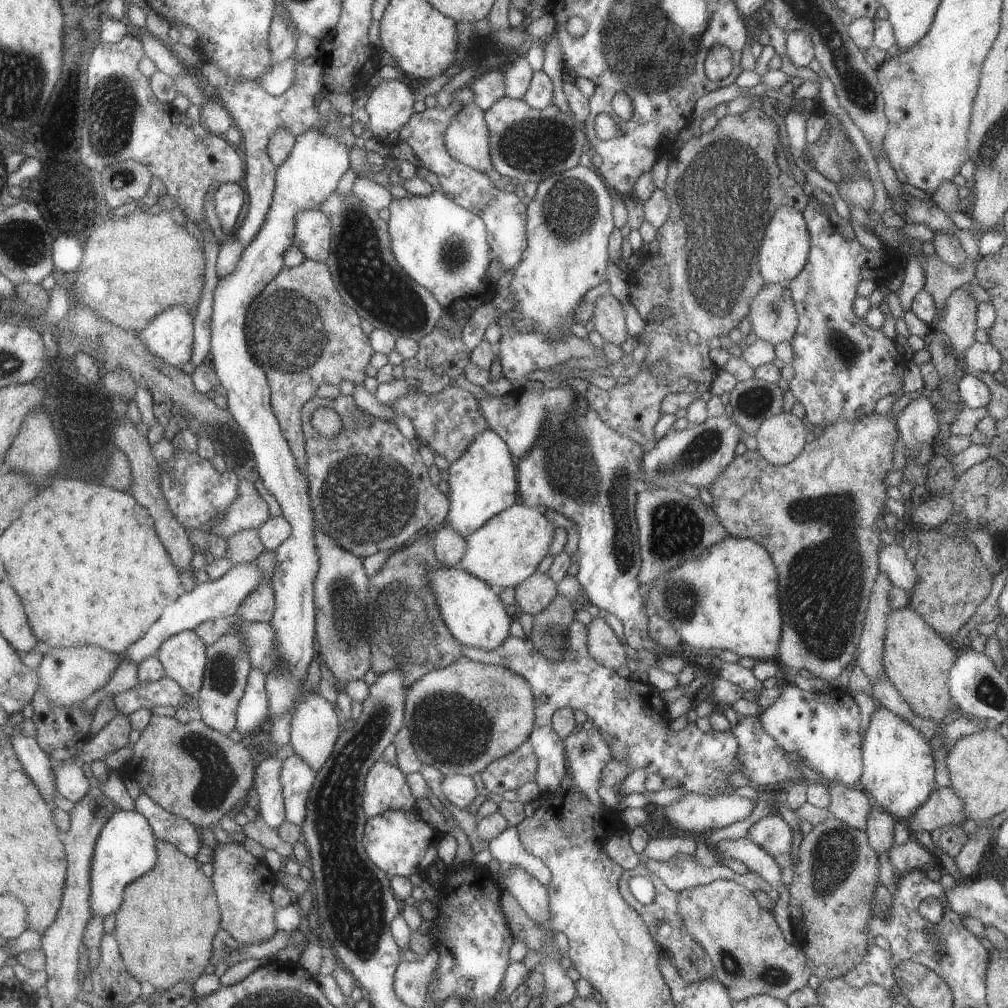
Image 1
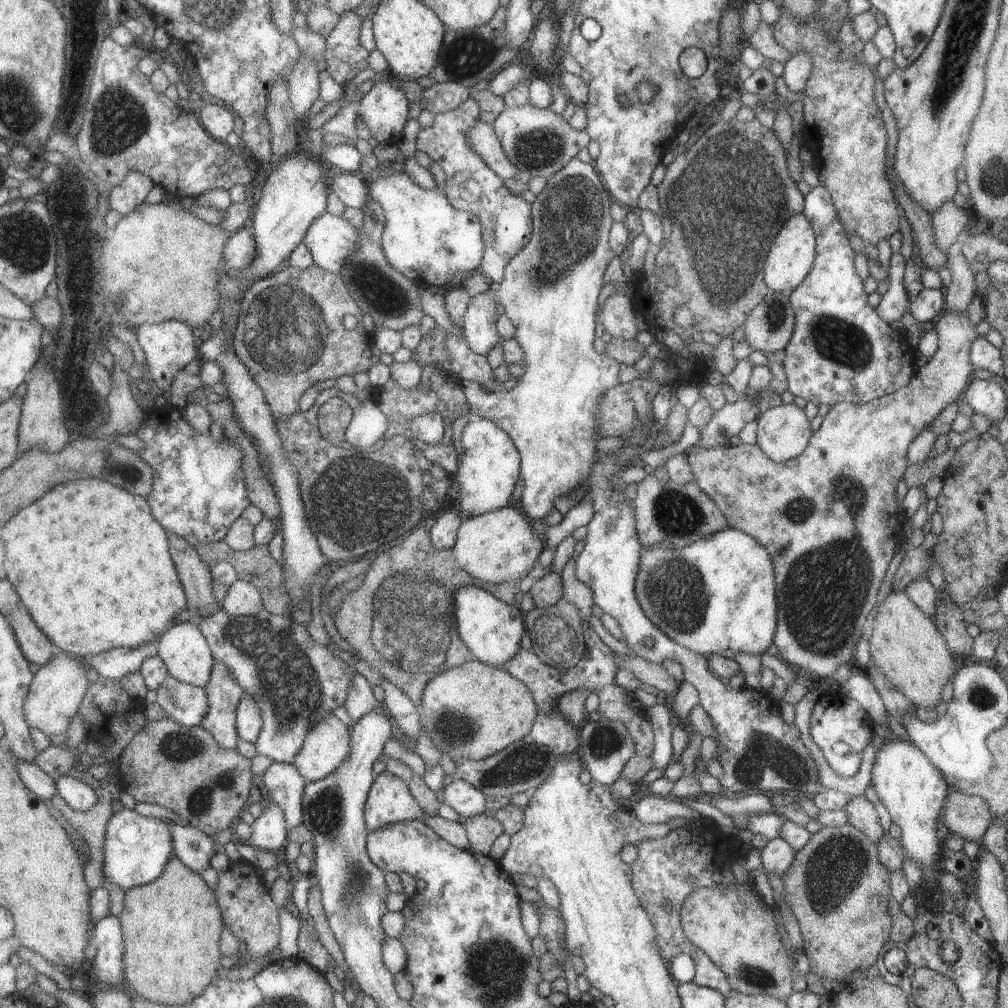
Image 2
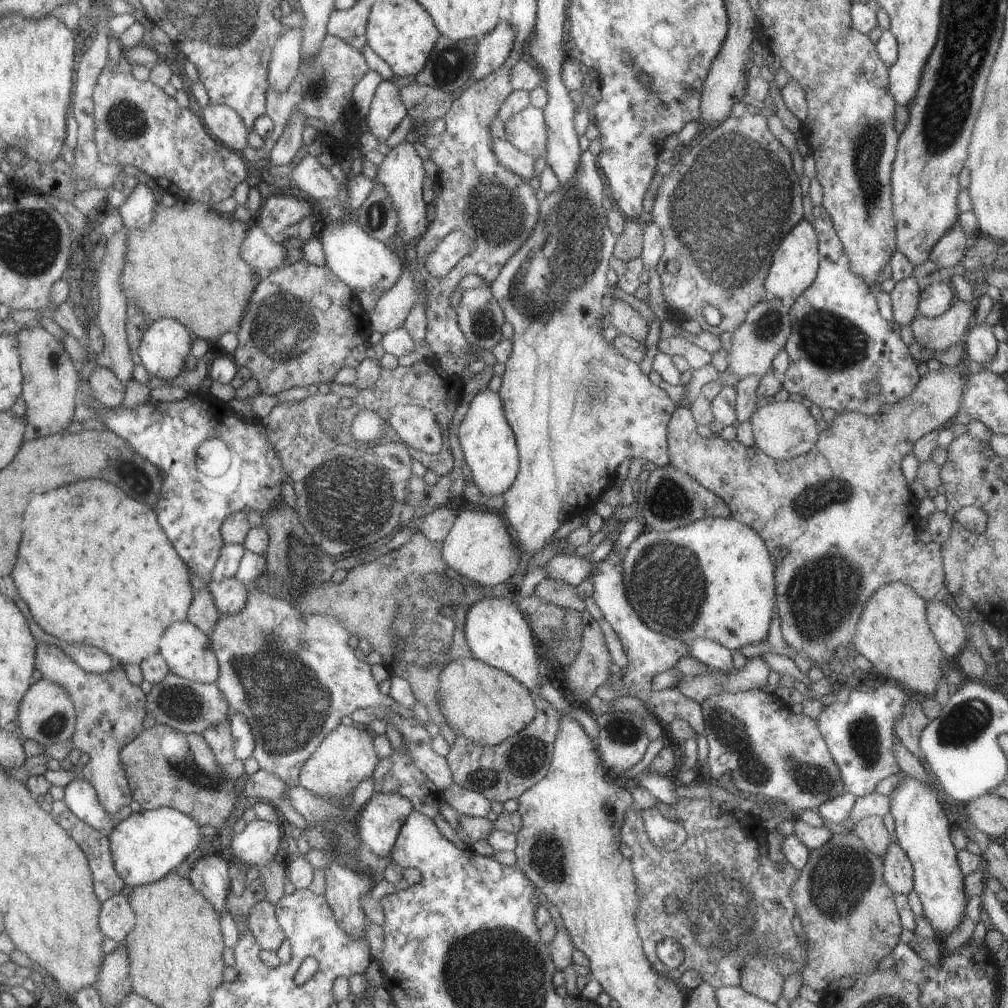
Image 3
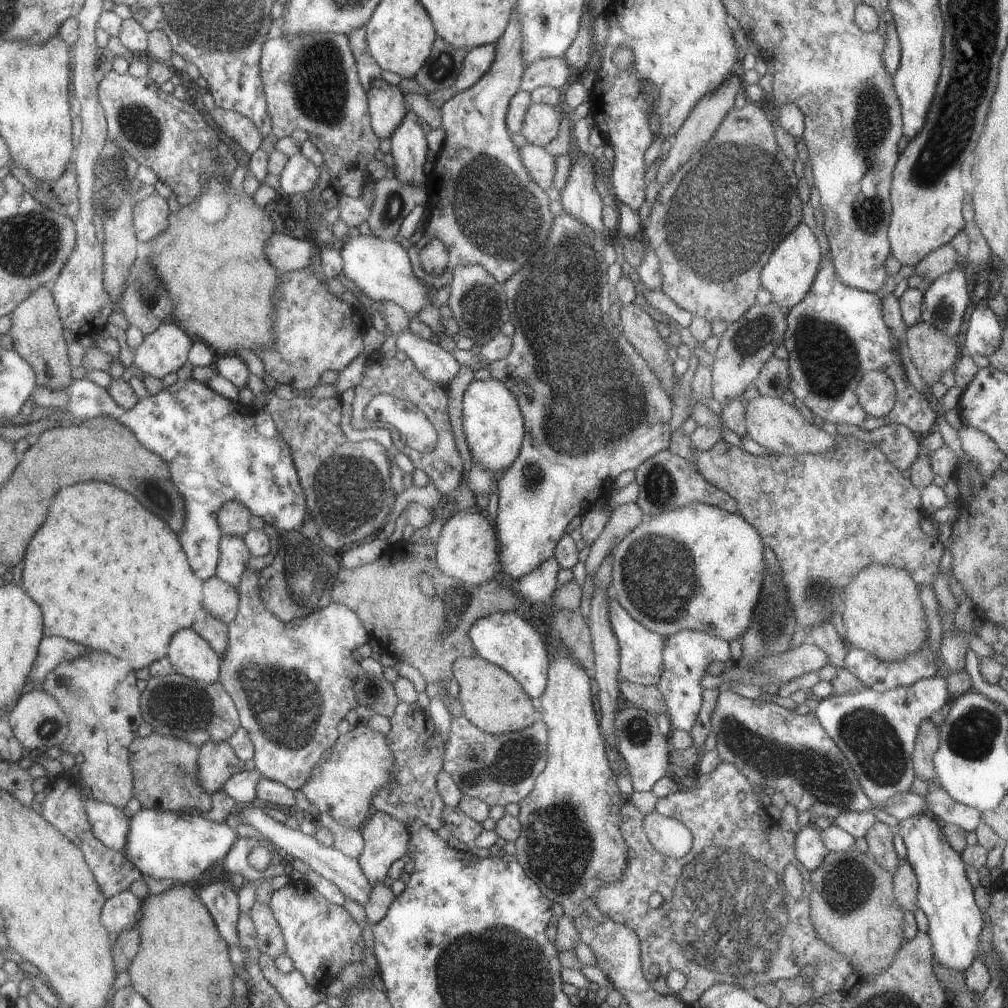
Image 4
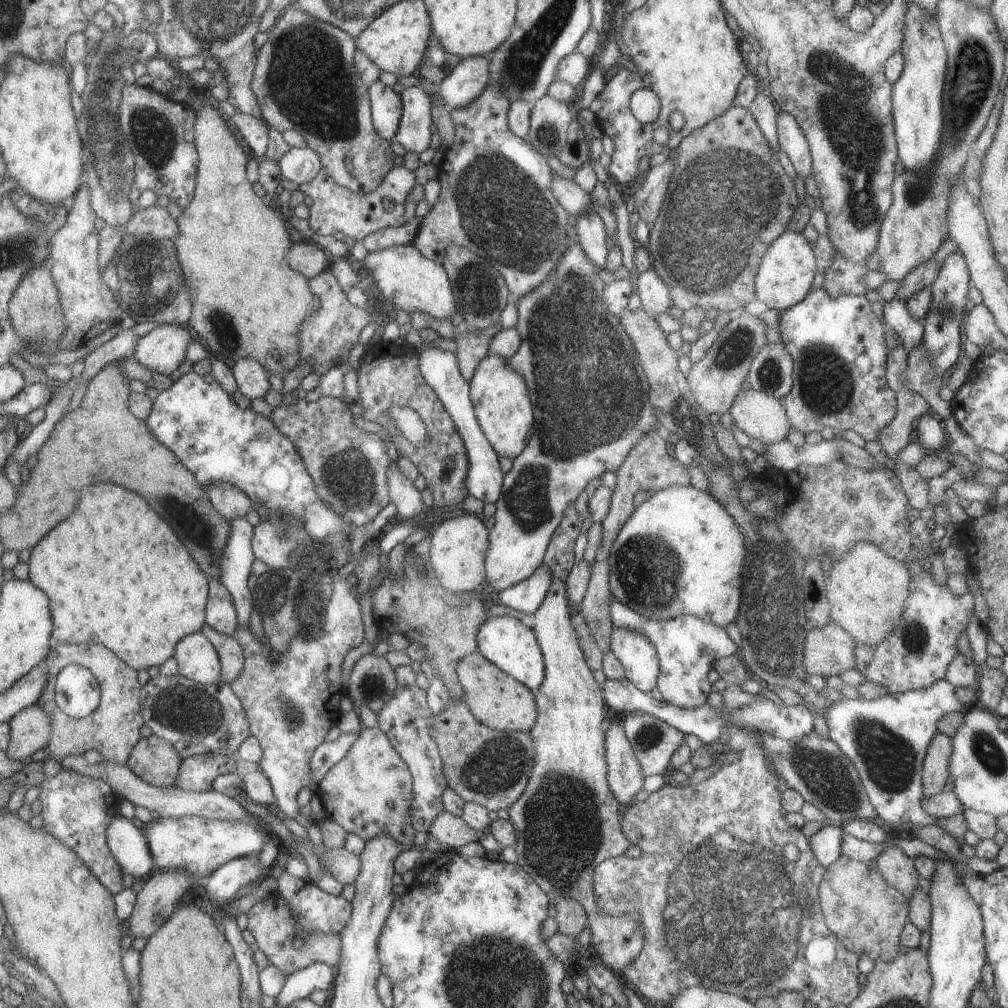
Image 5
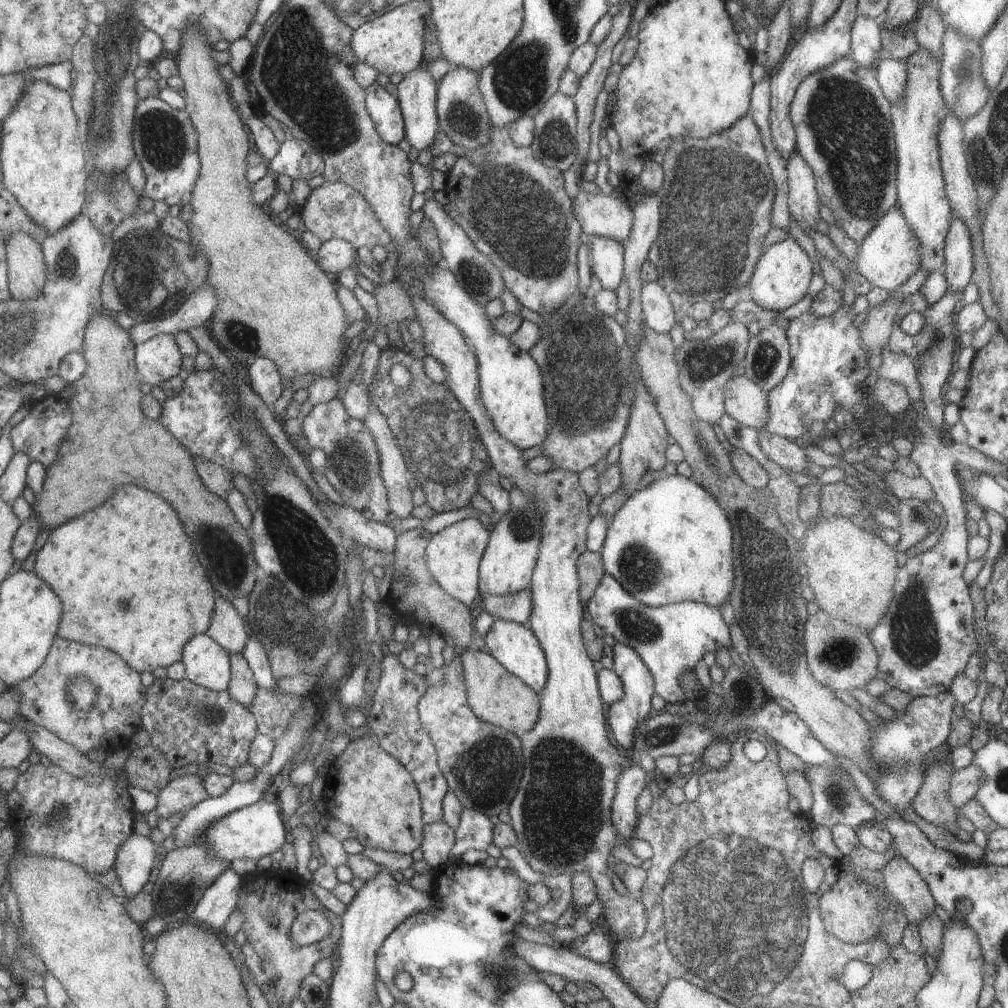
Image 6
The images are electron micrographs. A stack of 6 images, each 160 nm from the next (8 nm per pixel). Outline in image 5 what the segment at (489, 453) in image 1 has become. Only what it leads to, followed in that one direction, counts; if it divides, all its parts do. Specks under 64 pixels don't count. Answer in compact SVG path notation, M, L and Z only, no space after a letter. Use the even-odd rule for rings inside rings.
M485 355L468 383L468 395L477 424L495 454L515 458L525 448L532 433L533 411L525 381L506 360L497 355Z

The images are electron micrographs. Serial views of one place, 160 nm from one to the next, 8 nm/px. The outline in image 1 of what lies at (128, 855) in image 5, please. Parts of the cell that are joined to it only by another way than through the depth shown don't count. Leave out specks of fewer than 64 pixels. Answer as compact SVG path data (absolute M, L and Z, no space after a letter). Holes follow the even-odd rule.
M51 760L56 792L62 798L75 804L87 794L90 784L79 764Z

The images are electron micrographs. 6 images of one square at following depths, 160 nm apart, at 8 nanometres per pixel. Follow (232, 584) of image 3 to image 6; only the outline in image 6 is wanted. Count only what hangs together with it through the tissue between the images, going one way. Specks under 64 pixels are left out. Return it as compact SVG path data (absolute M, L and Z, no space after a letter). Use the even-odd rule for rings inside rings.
M217 594L213 614L205 634L221 645L227 653L240 653L246 641L247 632L242 617L239 616L231 601Z

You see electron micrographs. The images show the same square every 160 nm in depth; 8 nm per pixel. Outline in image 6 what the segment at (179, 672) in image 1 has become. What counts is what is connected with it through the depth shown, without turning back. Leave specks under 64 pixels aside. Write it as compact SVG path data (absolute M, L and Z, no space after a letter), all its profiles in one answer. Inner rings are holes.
M199 633L187 639L180 661L184 666L184 677L193 684L217 692L228 687L228 654L207 634Z

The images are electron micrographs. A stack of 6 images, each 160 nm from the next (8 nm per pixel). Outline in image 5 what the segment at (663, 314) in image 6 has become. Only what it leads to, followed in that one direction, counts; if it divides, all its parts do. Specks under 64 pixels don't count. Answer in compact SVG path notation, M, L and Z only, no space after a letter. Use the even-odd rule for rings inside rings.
M653 268L645 269L634 279L640 298L640 308L650 317L655 314L667 313L671 305L670 294L667 292L666 284L659 280L659 275Z

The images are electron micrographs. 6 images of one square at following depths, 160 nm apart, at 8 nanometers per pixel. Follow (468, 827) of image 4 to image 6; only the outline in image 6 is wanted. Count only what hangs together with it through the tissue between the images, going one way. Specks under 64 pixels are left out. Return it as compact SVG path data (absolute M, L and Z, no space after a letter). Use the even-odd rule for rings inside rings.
M435 821L422 826L422 858L435 870L437 865L449 860L455 840L454 829L445 821Z

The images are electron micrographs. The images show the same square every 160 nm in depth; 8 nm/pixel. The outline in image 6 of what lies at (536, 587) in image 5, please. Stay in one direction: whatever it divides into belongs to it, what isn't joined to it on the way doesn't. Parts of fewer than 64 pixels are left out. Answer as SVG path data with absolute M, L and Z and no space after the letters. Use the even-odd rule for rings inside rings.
M529 588L506 595L479 594L475 610L483 610L494 619L505 619L527 626L532 598Z

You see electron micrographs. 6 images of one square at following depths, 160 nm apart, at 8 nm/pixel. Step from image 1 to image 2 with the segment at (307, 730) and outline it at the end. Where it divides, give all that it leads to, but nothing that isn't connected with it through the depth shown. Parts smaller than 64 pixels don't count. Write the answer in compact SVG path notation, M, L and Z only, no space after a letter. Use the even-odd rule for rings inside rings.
M332 713L323 716L319 724L313 724L303 740L303 746L299 754L295 756L294 766L305 782L315 782L331 774L341 764L341 760L347 760L349 754L349 726L344 725Z

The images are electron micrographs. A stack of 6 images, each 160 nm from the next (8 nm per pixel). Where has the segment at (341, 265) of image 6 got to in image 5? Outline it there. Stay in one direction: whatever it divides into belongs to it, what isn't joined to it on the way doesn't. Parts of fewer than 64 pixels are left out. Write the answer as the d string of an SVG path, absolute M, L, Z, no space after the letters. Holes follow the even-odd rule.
M309 242L294 244L286 250L287 264L295 272L301 273L306 279L317 276L329 267L331 258L323 248Z

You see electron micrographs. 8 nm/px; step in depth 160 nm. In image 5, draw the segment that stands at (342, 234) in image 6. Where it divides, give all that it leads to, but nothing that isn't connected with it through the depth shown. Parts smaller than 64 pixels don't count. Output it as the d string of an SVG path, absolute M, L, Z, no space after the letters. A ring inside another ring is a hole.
M393 166L382 176L382 181L375 190L360 195L339 186L328 172L321 168L311 180L300 184L298 189L311 198L307 222L314 233L333 235L339 231L357 241L375 230L403 225L404 199L407 191L415 184L413 171L402 166Z

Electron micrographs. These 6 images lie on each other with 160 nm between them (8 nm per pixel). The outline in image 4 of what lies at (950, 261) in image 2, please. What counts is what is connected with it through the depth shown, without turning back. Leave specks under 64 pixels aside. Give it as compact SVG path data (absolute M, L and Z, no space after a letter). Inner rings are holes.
M925 322L908 326L905 334L910 359L920 380L931 386L953 366L955 357L959 355L957 337L949 336Z

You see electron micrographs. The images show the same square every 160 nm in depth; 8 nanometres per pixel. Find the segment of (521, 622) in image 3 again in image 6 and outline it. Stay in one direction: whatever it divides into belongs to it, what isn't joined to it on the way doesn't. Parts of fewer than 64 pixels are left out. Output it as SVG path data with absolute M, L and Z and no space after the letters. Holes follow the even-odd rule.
M494 619L484 636L486 652L503 666L507 672L515 675L529 688L538 693L546 683L547 667L545 655L531 629L521 623L505 619Z

